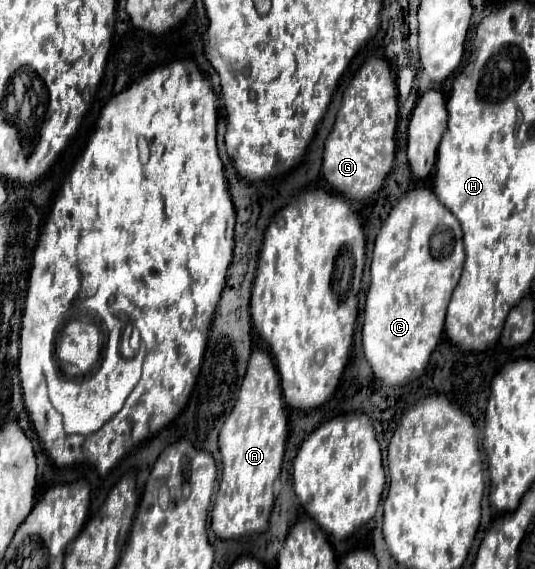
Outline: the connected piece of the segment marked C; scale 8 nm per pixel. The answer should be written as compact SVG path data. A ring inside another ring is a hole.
M414 184L390 210L380 234L376 236L370 264L370 286L364 302L362 348L374 376L384 384L404 386L424 372L444 330L446 306L462 274L462 264L464 246L458 218L454 218L454 214L442 206L430 186Z

